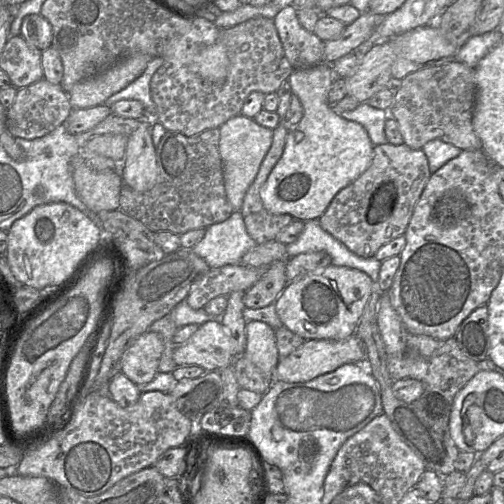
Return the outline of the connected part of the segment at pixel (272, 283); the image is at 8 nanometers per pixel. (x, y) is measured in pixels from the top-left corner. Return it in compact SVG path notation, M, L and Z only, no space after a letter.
M274 261L267 271L243 296L245 307L259 309L275 303L287 285L286 261Z

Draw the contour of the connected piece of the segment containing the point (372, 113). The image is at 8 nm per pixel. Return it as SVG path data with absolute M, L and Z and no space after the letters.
M362 102L352 111L341 112L340 116L361 124L374 146L388 143L384 130L386 120L391 118L388 110L377 109L366 102Z

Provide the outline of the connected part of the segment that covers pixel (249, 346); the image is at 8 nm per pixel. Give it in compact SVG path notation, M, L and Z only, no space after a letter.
M248 321L246 324L246 349L244 355L266 377L274 381L274 370L279 361L275 330L261 321Z

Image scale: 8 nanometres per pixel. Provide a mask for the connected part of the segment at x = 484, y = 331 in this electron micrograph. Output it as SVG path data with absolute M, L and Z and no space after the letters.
M488 308L475 309L459 326L455 339L464 355L481 362L488 359Z

